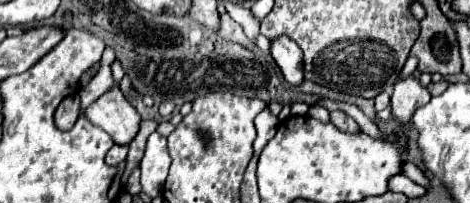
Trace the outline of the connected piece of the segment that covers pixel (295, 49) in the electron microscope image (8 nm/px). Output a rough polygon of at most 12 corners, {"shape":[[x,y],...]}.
{"shape":[[290,37],[272,39],[270,55],[290,85],[304,79],[302,51]]}

